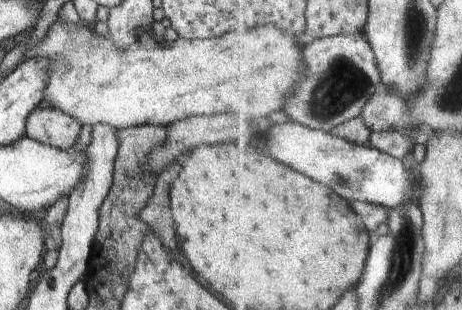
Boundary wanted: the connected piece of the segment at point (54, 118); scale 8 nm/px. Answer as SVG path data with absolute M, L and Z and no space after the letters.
M41 105L26 120L26 137L59 150L71 150L81 128L82 124L69 115Z

